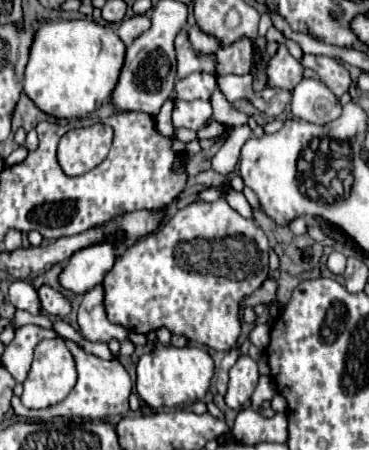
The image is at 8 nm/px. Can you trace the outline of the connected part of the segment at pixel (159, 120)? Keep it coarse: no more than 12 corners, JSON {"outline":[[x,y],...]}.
{"outline":[[167,99],[155,117],[157,131],[173,135],[173,99]]}

